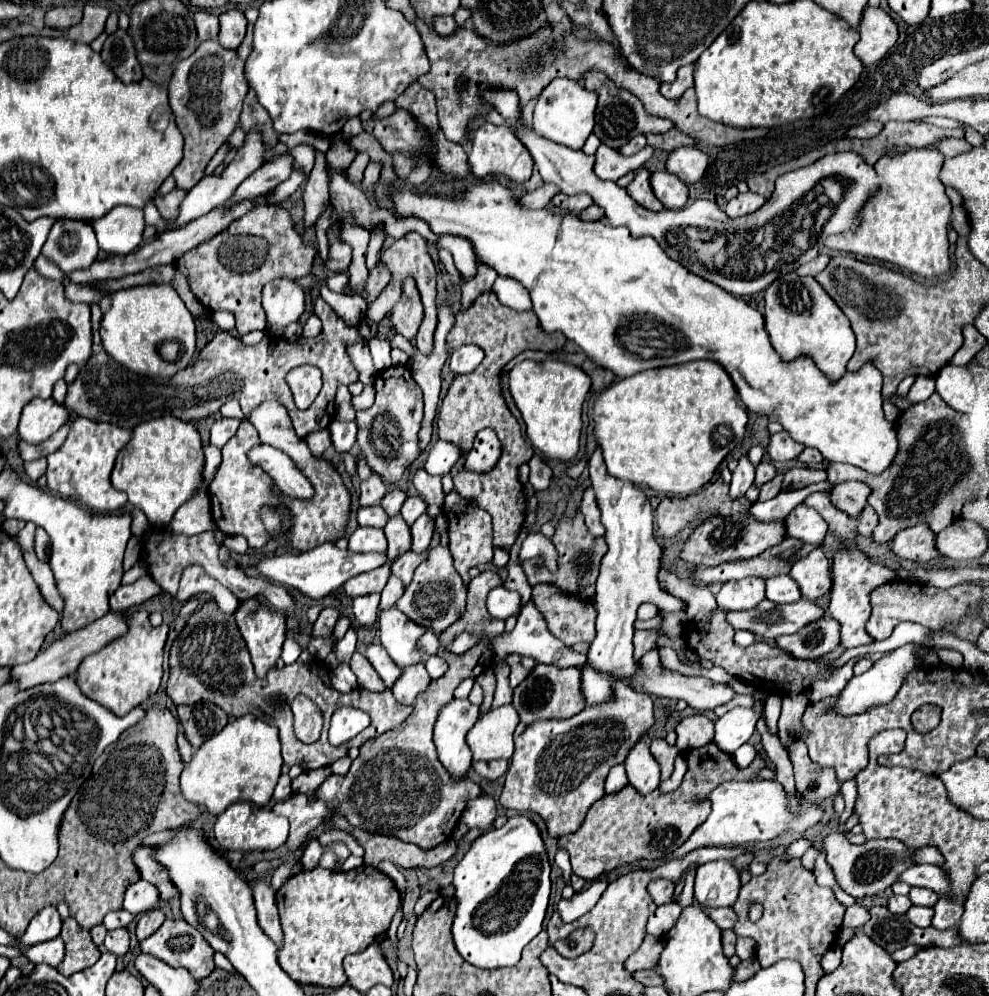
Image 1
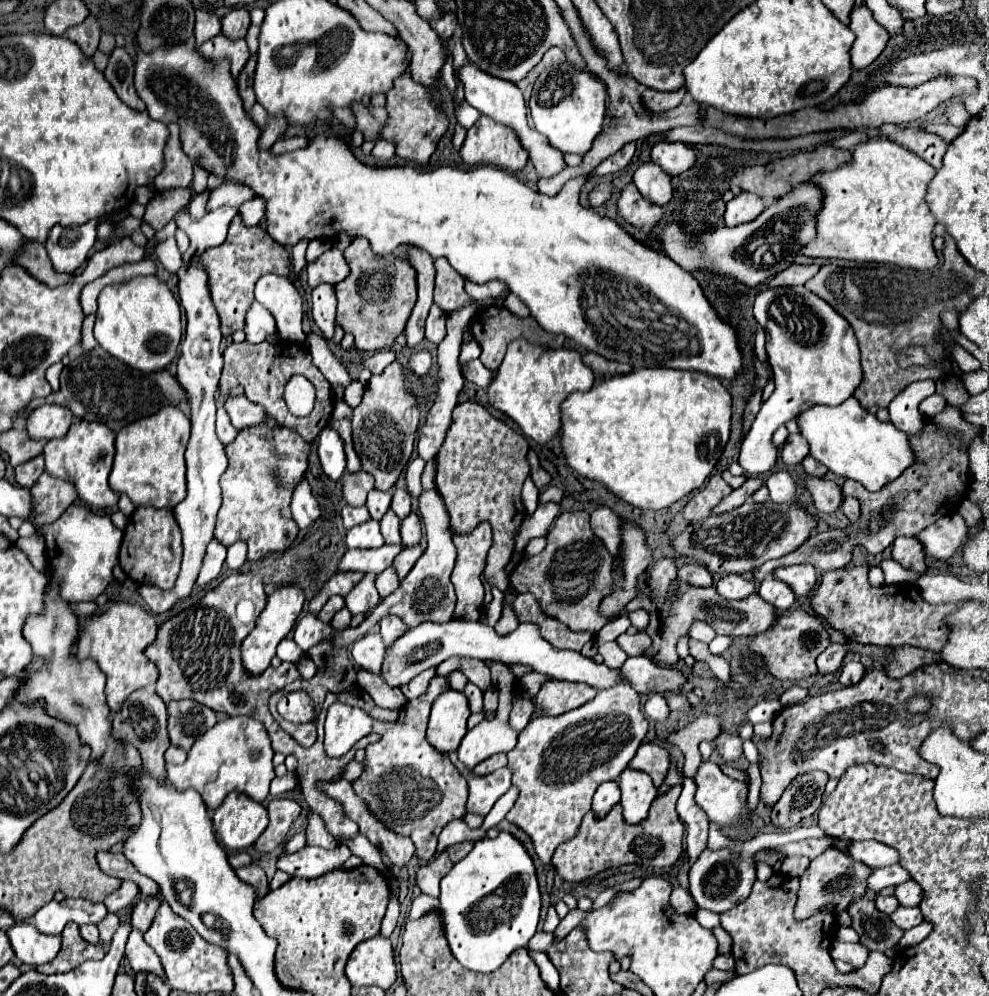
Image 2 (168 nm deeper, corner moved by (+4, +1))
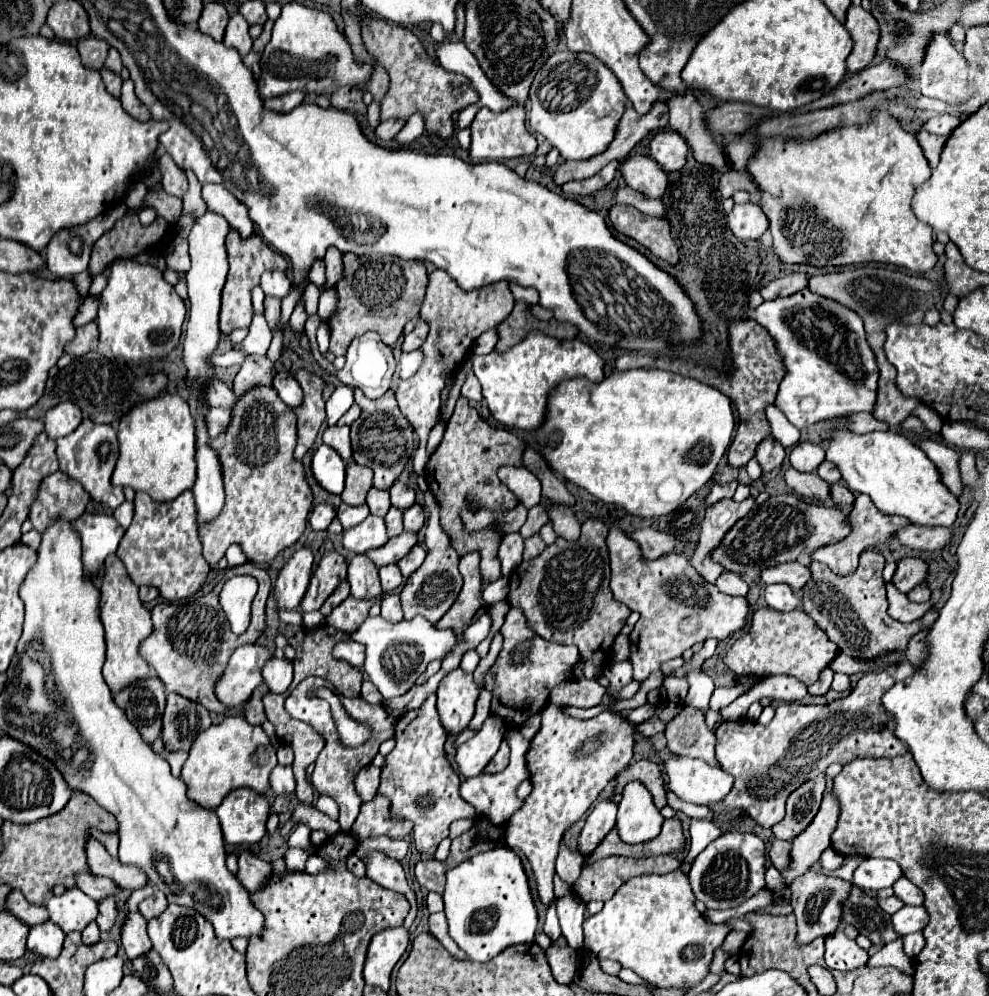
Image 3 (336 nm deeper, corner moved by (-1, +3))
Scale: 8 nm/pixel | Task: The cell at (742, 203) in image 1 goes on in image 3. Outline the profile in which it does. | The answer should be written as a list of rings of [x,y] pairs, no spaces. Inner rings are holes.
[[[744,203],[734,205],[734,209],[728,215],[728,227],[738,239],[756,241],[768,229],[768,221],[756,203]]]

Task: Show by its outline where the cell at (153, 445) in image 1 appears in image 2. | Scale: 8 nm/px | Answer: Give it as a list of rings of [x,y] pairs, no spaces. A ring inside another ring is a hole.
[[[163,407],[159,413],[123,427],[115,441],[115,461],[109,485],[125,493],[133,505],[173,509],[185,499],[185,447],[191,435],[189,419],[177,407]]]

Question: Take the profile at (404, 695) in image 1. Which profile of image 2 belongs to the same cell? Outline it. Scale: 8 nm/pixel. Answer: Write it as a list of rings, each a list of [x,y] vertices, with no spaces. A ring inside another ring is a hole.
[[[429,669],[429,671],[423,671],[421,675],[417,675],[417,679],[411,679],[409,683],[405,683],[401,687],[403,695],[407,697],[407,701],[413,701],[417,699],[427,687],[429,687],[429,681],[435,677],[435,669]]]

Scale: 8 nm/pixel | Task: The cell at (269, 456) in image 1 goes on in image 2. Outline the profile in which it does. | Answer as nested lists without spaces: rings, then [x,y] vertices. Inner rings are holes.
[[[301,479],[293,489],[293,501],[291,501],[293,519],[299,525],[299,529],[309,527],[315,519],[319,519],[321,509],[317,499],[311,493],[311,485],[307,479]]]

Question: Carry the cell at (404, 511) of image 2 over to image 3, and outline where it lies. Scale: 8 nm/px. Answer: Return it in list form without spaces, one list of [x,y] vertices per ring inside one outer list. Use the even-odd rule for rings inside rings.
[[[394,481],[388,491],[392,495],[392,505],[394,507],[408,509],[410,505],[414,505],[414,489],[408,487],[408,485],[404,485],[402,481]]]

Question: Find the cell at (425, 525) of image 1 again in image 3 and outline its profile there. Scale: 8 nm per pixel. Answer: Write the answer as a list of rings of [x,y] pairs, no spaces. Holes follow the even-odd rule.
[[[414,503],[412,507],[408,507],[404,511],[404,531],[412,531],[412,533],[418,533],[424,525],[424,511],[418,503]]]

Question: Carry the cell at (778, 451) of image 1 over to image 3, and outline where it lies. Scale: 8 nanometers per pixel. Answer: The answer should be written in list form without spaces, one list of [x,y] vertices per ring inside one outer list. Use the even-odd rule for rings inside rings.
[[[800,443],[790,453],[790,465],[802,473],[814,473],[824,459],[826,459],[824,449],[812,443]]]

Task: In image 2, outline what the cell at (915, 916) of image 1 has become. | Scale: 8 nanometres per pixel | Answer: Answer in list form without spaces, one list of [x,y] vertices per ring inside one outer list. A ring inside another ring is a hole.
[[[897,907],[897,911],[891,915],[893,923],[901,929],[911,929],[915,925],[919,925],[923,921],[923,915],[919,911],[919,907]]]

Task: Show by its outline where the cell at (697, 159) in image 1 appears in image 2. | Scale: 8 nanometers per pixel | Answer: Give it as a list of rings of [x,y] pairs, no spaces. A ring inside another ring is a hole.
[[[659,141],[651,151],[651,161],[657,163],[669,175],[681,175],[695,165],[697,157],[687,143]]]

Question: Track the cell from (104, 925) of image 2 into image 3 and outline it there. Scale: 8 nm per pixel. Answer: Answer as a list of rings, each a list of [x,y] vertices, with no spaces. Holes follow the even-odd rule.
[[[104,897],[98,901],[98,917],[96,917],[96,923],[100,927],[100,931],[108,931],[114,921],[118,917],[118,911],[116,911],[116,903],[112,897]]]

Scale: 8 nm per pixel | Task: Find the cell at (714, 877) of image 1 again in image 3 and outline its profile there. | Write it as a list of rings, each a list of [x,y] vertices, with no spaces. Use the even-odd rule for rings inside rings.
[[[724,833],[714,839],[692,863],[688,873],[692,891],[698,901],[702,901],[708,909],[734,909],[742,901],[756,895],[764,889],[764,863],[766,863],[766,845],[760,837],[752,833]]]

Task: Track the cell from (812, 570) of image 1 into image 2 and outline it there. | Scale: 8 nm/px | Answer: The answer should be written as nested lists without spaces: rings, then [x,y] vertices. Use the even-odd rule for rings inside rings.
[[[805,563],[805,565],[781,567],[775,571],[775,577],[787,583],[797,597],[807,597],[819,579],[819,573],[811,563]]]

